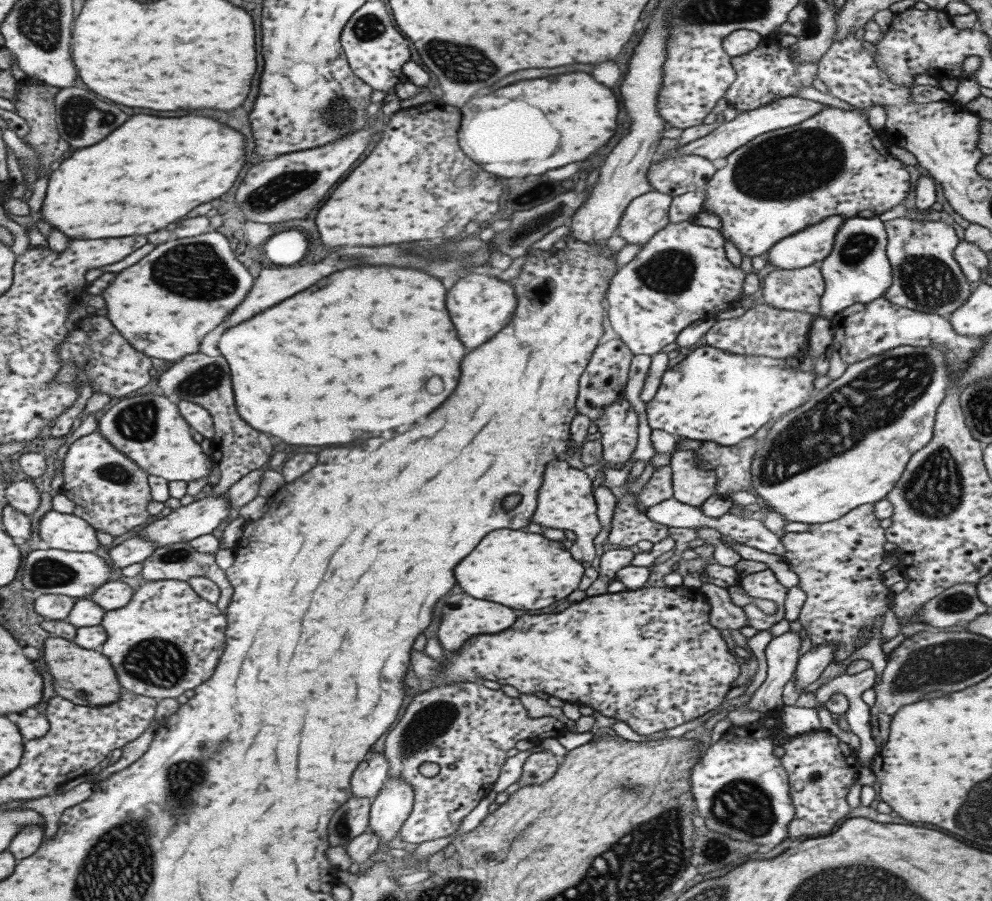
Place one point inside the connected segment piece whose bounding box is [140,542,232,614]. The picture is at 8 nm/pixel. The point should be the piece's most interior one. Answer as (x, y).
(180, 561)

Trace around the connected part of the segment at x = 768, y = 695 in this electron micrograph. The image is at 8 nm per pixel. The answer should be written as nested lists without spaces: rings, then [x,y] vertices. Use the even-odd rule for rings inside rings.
[[[787,631],[774,636],[765,646],[766,677],[739,709],[757,710],[762,713],[781,708],[781,688],[794,672],[800,654],[798,632]]]

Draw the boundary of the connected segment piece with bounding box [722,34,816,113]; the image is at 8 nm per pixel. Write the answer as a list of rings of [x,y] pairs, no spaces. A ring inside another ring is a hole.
[[[763,36],[761,42],[749,52],[735,57],[731,56],[730,62],[735,73],[734,82],[723,93],[723,98],[728,106],[733,107],[737,113],[756,109],[768,105],[780,98],[794,96],[794,92],[812,86],[816,77],[816,62],[800,65],[792,59],[792,47],[782,47],[773,36]]]

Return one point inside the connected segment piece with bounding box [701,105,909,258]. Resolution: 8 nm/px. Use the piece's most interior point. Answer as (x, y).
(834, 163)

